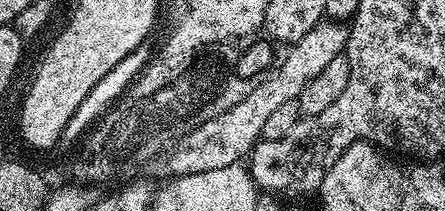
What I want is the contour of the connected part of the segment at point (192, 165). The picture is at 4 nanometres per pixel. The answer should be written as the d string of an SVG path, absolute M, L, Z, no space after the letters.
M321 21L318 25L314 25L314 29L306 33L306 37L302 37L287 48L288 56L282 61L279 60L275 70L263 76L262 85L258 86L255 94L226 109L226 113L218 113L218 117L184 134L183 139L167 152L168 160L165 161L164 167L169 171L169 176L179 177L206 173L210 169L226 169L251 156L253 147L261 140L263 126L269 116L286 101L299 100L302 89L306 89L309 81L329 61L334 61L334 57L345 54L347 46L348 27L343 22Z

